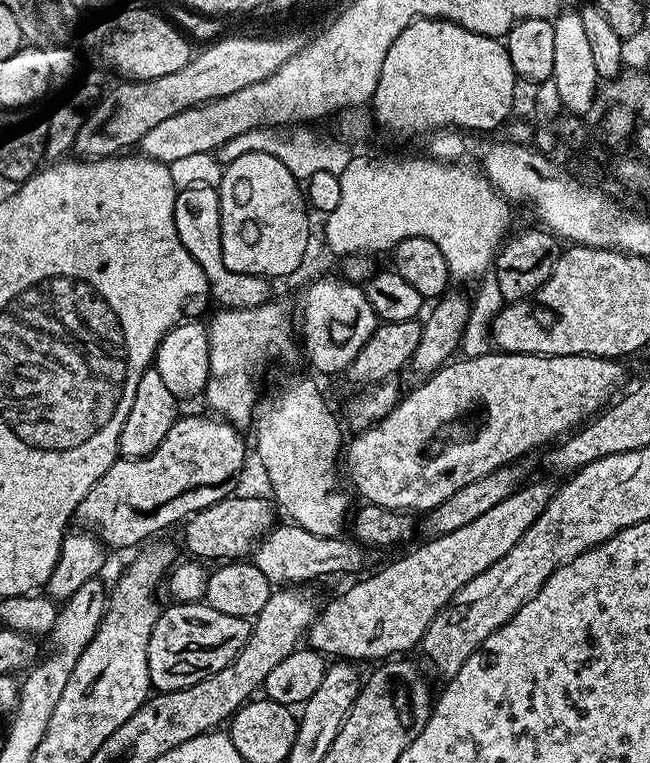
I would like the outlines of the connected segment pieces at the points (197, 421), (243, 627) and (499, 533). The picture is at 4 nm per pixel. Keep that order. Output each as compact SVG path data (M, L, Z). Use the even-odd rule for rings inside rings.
M181 415L174 422L174 426L170 426L170 434L166 434L158 450L154 450L149 456L117 458L110 470L106 470L106 474L98 478L86 498L82 498L74 513L75 519L80 519L84 523L81 525L99 536L109 549L135 549L152 538L147 536L152 536L171 524L179 525L194 513L224 499L235 489L232 487L235 486L236 479L244 472L244 440L240 437L241 429L237 425L215 415L207 415Z
M172 602L161 611L150 634L148 673L156 692L193 688L210 676L219 676L246 646L252 625L245 617L226 614L223 608L211 608L207 602Z
M544 480L538 481L537 484L526 484L517 487L516 492L498 502L498 506L486 510L486 514L474 518L474 522L466 522L466 526L458 526L458 530L433 535L429 544L418 545L413 552L390 561L373 576L365 575L360 578L365 580L350 585L341 596L334 597L325 608L321 607L317 611L316 619L306 633L307 647L313 648L325 657L339 658L344 662L380 662L385 658L395 657L392 656L395 652L408 652L415 644L417 647L423 641L430 622L452 601L454 594L458 594L458 590L462 590L462 586L466 586L470 578L482 574L487 568L494 566L498 558L510 554L518 538L522 538L522 534L530 530L538 514L546 510L546 506L552 501L553 485L548 485Z

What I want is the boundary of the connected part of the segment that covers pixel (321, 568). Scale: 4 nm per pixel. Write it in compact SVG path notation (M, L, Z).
M279 523L271 532L264 535L264 539L256 545L254 549L254 563L262 574L266 574L267 583L273 586L300 586L305 582L303 580L316 580L319 576L332 576L335 572L360 572L364 568L365 545L357 542L355 539L347 538L344 540L340 536L319 536L310 534L310 530L299 528L294 523Z

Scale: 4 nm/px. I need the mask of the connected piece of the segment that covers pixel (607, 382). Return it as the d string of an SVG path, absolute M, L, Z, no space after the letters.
M491 350L481 357L456 358L451 362L433 372L427 377L412 393L405 395L403 399L397 403L395 410L388 416L383 416L381 420L376 421L371 428L365 428L352 440L352 445L347 445L346 460L348 456L348 468L352 471L352 480L356 483L356 488L365 497L367 503L377 504L378 506L386 506L393 508L399 512L409 514L427 514L433 508L437 508L442 502L446 502L446 498L450 498L450 494L454 494L458 490L462 490L462 486L466 486L470 482L474 482L478 478L482 478L486 474L490 474L496 468L502 468L504 465L517 461L531 448L536 448L539 444L546 440L552 439L554 436L561 437L566 428L573 429L581 422L587 421L601 406L607 405L613 399L612 391L616 388L616 383L624 376L624 368L619 359L609 358L607 356L541 356L538 353L516 353L505 352L503 350Z

